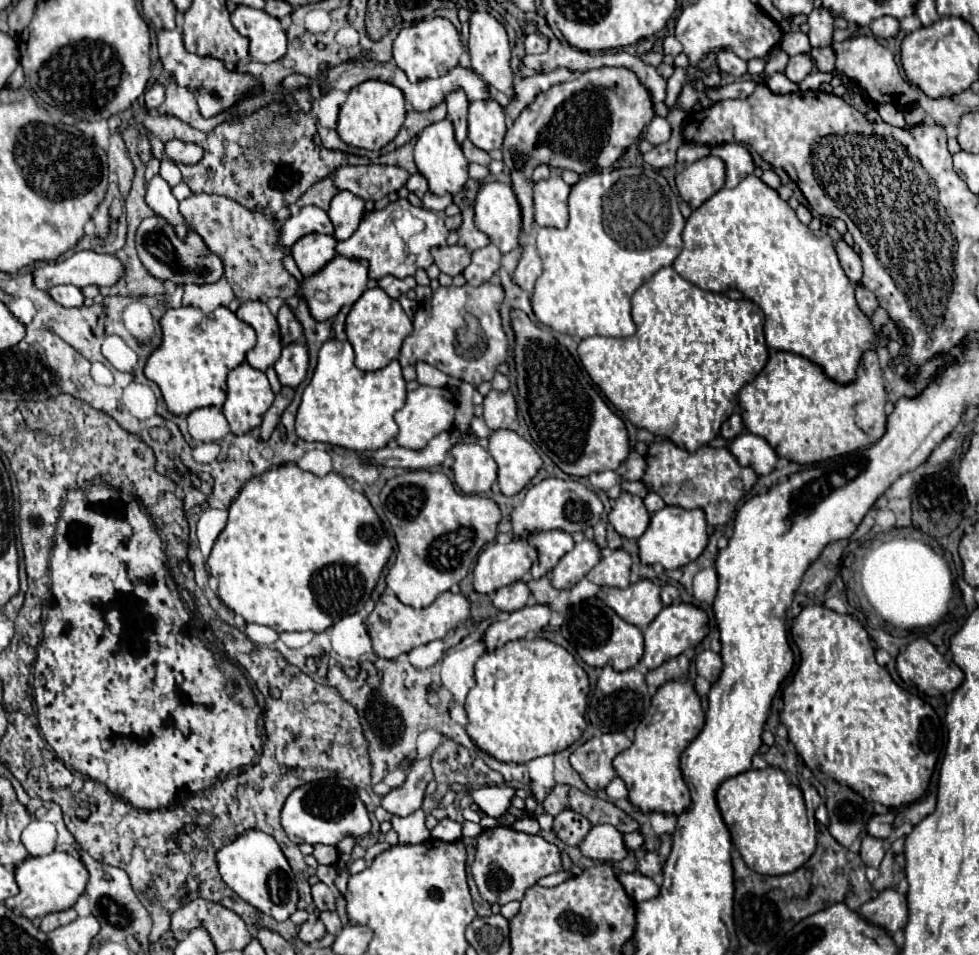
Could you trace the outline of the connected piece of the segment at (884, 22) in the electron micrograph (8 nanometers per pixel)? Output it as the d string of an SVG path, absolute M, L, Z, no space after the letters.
M881 16L871 22L871 32L877 38L893 38L899 32L899 20L893 16Z

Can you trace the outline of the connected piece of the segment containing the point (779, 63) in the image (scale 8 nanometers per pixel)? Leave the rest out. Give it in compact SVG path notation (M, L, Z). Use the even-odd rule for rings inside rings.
M779 48L775 52L775 56L767 62L767 68L765 68L765 76L771 76L773 72L785 72L785 66L789 62L789 56Z

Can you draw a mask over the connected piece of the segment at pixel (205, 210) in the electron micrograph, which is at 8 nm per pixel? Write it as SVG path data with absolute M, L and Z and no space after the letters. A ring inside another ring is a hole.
M191 194L179 204L179 210L189 226L205 240L207 248L221 258L225 276L241 302L267 302L269 298L289 298L297 294L297 280L281 264L281 258L289 254L289 248L275 246L279 232L273 220L243 208L231 198L215 194Z

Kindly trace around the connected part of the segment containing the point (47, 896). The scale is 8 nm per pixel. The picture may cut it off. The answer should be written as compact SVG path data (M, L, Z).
M51 852L47 856L37 856L37 858L27 858L15 868L15 880L19 886L19 894L5 900L5 906L11 912L17 912L19 916L25 916L29 920L37 916L47 916L51 912L61 912L71 908L77 898L83 894L85 884L89 880L87 868L79 858L69 856L67 852Z

